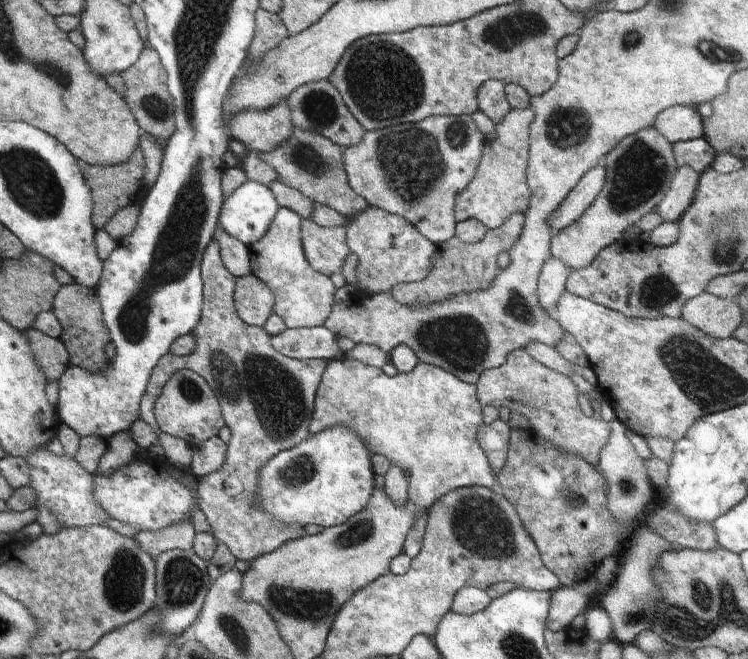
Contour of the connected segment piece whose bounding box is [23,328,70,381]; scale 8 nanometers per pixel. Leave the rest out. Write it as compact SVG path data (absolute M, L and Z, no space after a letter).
M34 328L23 332L29 340L29 345L42 367L47 380L59 380L69 364L69 354L62 341L46 336Z

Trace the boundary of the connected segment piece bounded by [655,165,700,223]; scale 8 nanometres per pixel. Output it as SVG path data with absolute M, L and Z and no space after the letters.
M691 166L679 167L672 179L670 190L655 209L663 221L677 223L690 208L698 186L699 175Z

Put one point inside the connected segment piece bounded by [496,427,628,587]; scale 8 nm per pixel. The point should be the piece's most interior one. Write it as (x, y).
(561, 499)

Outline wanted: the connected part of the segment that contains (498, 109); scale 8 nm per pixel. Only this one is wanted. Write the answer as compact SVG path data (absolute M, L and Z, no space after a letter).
M496 79L483 82L477 90L477 105L494 124L498 124L511 109L505 95L506 85Z

